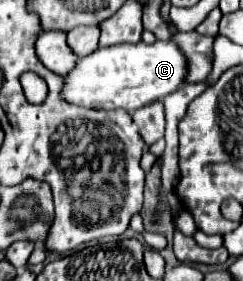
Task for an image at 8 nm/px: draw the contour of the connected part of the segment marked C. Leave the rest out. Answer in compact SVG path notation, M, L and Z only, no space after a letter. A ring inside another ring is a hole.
M156 39L152 45L136 43L136 45L114 45L106 49L96 49L92 55L82 57L66 75L66 87L62 95L66 101L90 109L124 109L128 113L150 105L154 101L164 99L174 93L188 75L188 59L180 51L180 47L168 39Z

